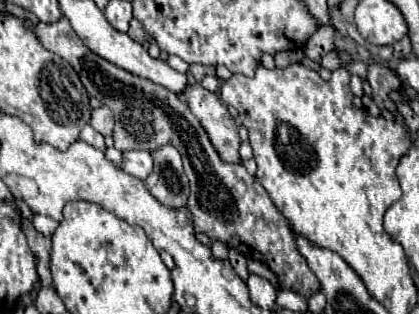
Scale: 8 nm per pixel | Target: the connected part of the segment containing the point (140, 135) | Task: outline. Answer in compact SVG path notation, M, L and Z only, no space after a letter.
M65 17L55 23L39 23L37 27L27 23L27 27L35 31L39 41L49 51L63 57L79 73L79 79L89 95L97 97L115 113L113 141L119 151L153 151L165 143L177 147L183 157L185 173L191 181L187 209L193 213L193 225L197 233L205 233L211 241L223 241L247 259L259 259L277 275L285 289L299 291L305 297L311 297L319 289L315 273L295 249L295 235L287 219L277 211L259 179L249 175L241 163L225 163L219 157L203 125L179 95L95 55L89 47L85 47L77 33L73 33L73 27L69 21L65 21Z

